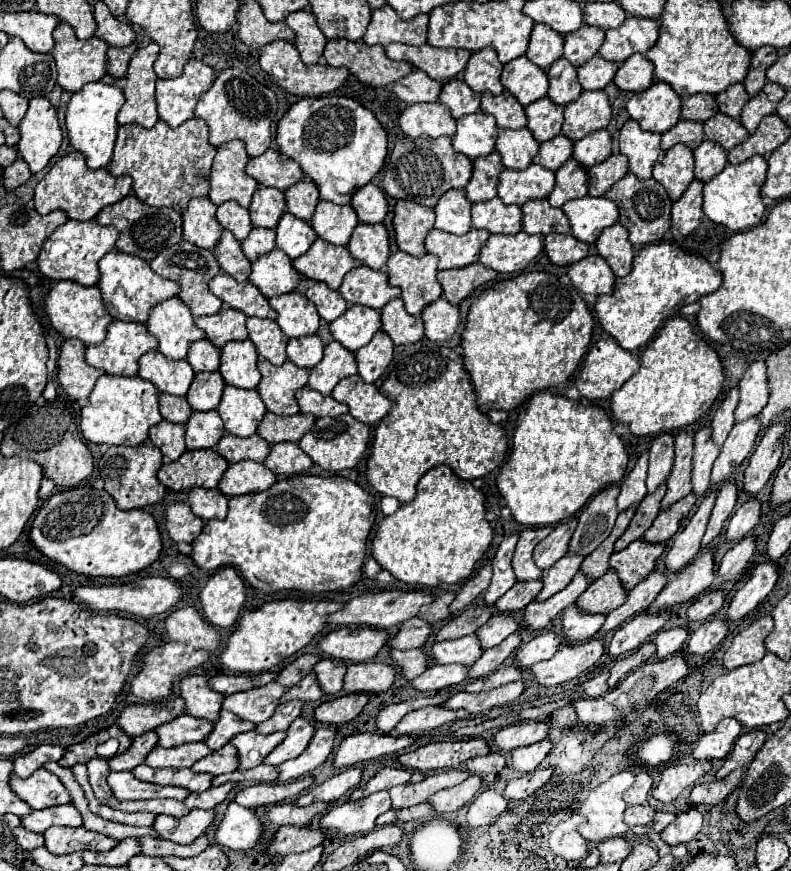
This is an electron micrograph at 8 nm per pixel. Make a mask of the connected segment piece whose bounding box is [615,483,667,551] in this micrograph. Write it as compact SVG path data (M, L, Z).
M661 483L653 493L647 493L647 497L641 501L641 505L639 505L633 521L629 523L627 531L617 539L615 551L621 551L621 549L625 549L629 543L633 543L635 539L641 539L641 537L643 537L643 533L651 527L653 519L657 517L659 509L661 509L661 499L663 499L665 491L667 491L667 485Z

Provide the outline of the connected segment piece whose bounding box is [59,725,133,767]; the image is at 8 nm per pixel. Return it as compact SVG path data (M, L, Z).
M113 725L113 727L105 729L105 731L99 731L97 735L87 737L83 743L71 745L71 747L67 749L65 757L59 761L59 765L63 765L63 767L73 767L73 765L77 765L77 763L87 763L87 761L91 761L93 757L97 757L97 753L95 753L97 745L105 743L105 741L111 739L111 737L117 737L117 739L119 739L121 753L131 747L131 741L133 741L133 739L127 737L127 733L123 733L123 729L119 729L117 725Z

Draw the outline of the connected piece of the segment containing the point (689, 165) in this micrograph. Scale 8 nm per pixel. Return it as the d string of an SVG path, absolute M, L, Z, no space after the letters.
M685 145L671 147L655 165L653 179L663 183L671 201L677 201L693 181L693 151Z

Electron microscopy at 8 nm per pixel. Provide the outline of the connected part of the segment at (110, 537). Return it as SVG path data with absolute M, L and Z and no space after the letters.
M75 487L75 489L67 489L67 491L59 491L51 495L51 499L37 511L31 523L29 537L37 551L65 565L67 569L87 575L87 577L133 575L149 567L159 557L159 551L161 551L161 535L157 529L157 521L149 513L139 511L139 509L121 511L103 489L93 489L93 487Z

